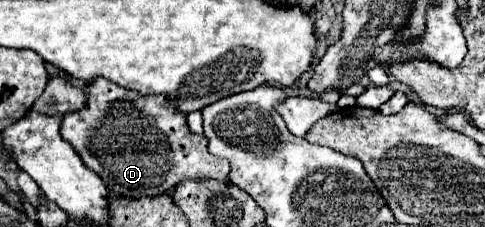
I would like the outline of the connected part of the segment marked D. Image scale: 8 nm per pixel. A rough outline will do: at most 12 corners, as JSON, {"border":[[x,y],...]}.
{"border":[[96,79],[60,135],[114,197],[230,183],[164,95]]}

